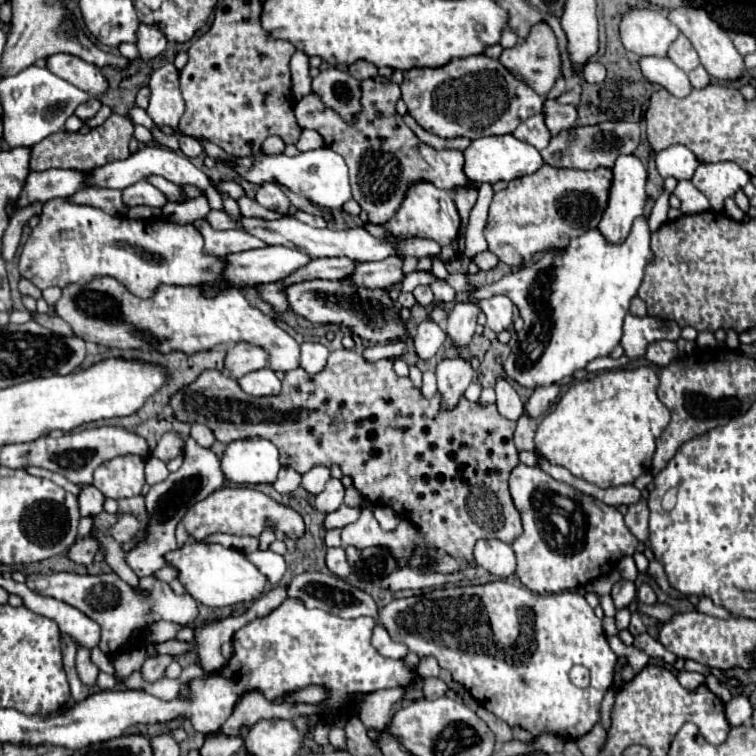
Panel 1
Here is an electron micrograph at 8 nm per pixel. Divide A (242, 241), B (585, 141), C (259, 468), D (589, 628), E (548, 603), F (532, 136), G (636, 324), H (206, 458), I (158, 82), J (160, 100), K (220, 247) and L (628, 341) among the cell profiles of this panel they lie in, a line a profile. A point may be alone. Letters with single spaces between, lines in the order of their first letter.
A K
B
C
D E
F
G L
H
I J

